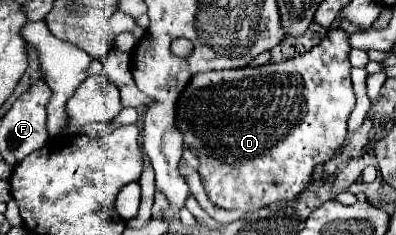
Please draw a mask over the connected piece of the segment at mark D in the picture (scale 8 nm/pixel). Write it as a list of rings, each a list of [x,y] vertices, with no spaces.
[[[341,28],[329,30],[327,36],[323,38],[321,44],[313,46],[309,52],[299,54],[291,60],[285,62],[271,62],[271,64],[263,64],[263,66],[247,66],[241,70],[219,70],[219,72],[203,72],[203,74],[195,74],[189,84],[185,86],[185,90],[181,92],[179,100],[177,100],[177,120],[175,126],[183,132],[183,142],[189,146],[189,150],[199,158],[199,176],[205,188],[205,194],[209,196],[209,200],[219,206],[219,208],[227,208],[227,210],[245,210],[245,212],[255,212],[261,210],[263,206],[269,206],[271,202],[279,202],[279,200],[291,200],[295,196],[299,196],[311,178],[313,166],[315,164],[325,164],[327,160],[331,160],[335,156],[335,150],[343,144],[345,136],[347,136],[347,120],[349,114],[355,108],[355,94],[353,94],[353,86],[351,86],[351,64],[349,64],[349,42],[347,42],[347,32]]]

